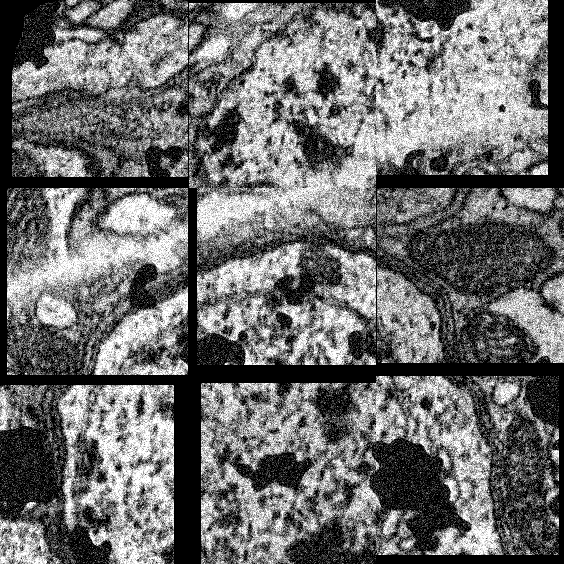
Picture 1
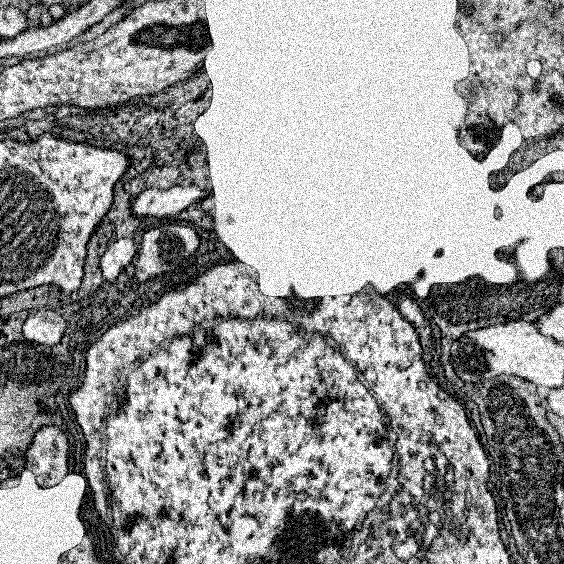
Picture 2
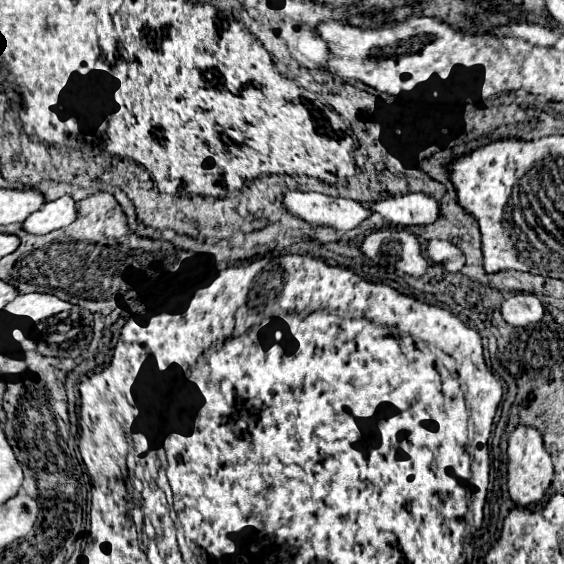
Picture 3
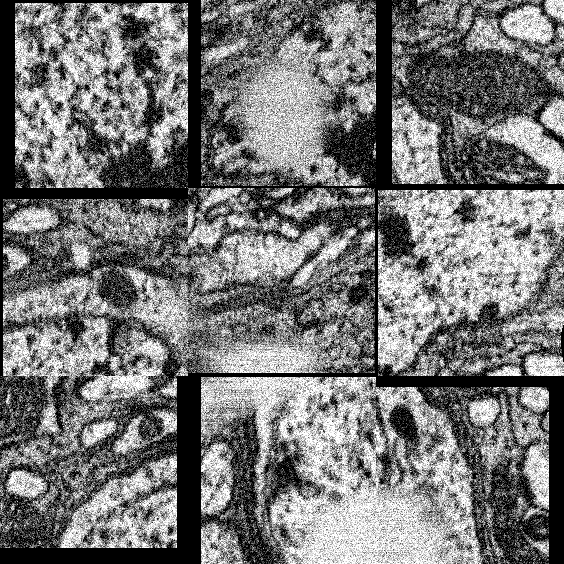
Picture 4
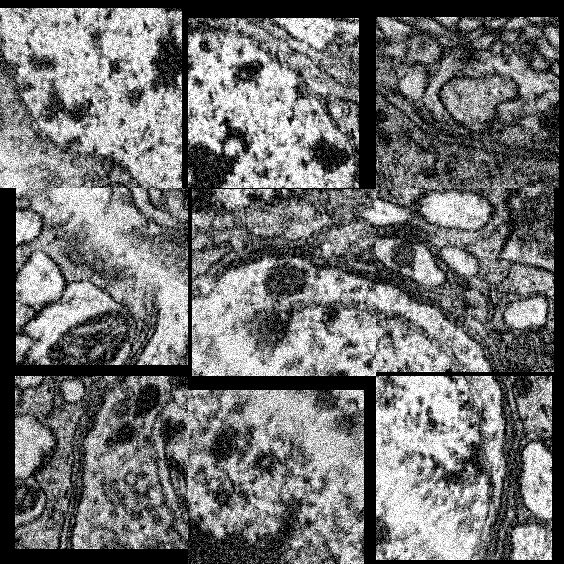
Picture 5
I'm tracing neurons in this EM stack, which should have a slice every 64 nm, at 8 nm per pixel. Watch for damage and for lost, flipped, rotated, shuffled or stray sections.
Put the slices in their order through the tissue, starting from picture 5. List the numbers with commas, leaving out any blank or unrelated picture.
5, 4, 1, 3, 2

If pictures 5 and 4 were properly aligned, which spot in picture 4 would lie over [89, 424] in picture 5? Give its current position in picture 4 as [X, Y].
[468, 451]

